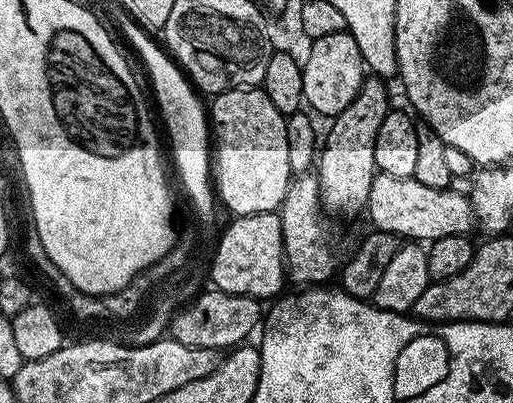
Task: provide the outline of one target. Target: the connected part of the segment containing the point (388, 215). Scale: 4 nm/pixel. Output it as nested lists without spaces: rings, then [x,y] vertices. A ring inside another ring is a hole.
[[[377,172],[372,179],[372,191],[368,191],[368,203],[365,212],[370,213],[370,221],[379,233],[395,233],[399,239],[409,239],[414,243],[429,243],[444,239],[444,235],[466,235],[475,228],[474,209],[470,206],[469,197],[456,194],[451,189],[424,187],[424,183],[412,177],[397,177]]]

